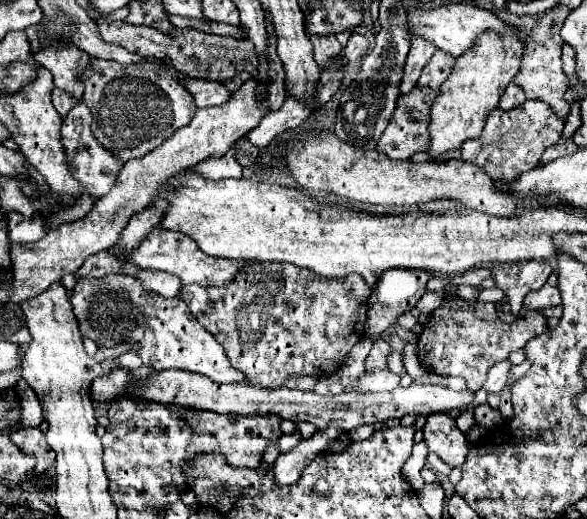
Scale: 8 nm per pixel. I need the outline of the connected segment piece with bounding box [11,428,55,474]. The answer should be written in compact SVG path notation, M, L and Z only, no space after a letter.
M21 428L21 430L15 430L11 434L11 440L19 446L21 452L31 454L31 456L37 458L35 474L47 472L49 466L55 462L55 454L45 444L45 434L43 434L41 428Z

